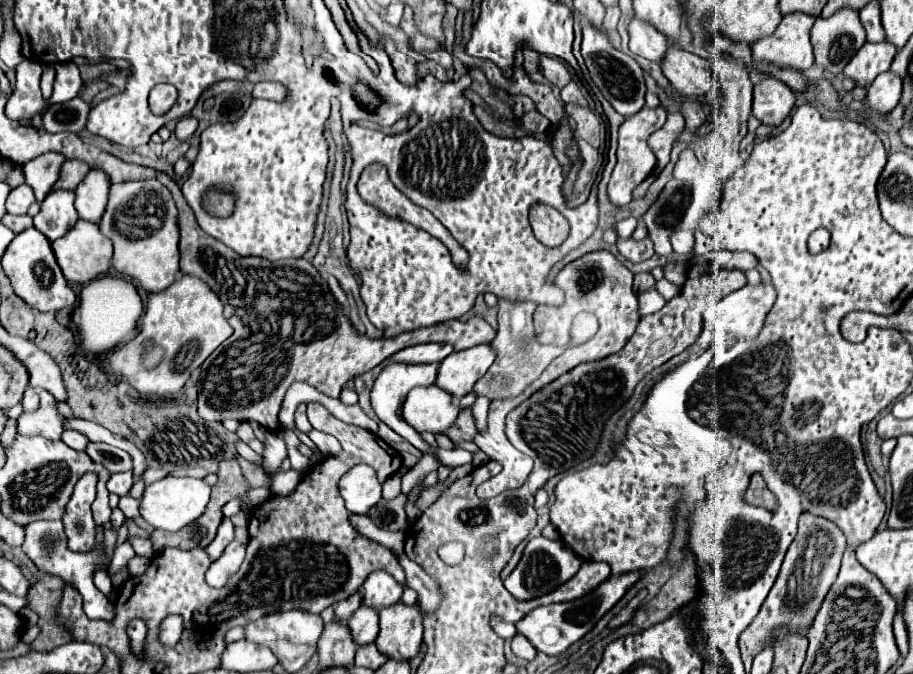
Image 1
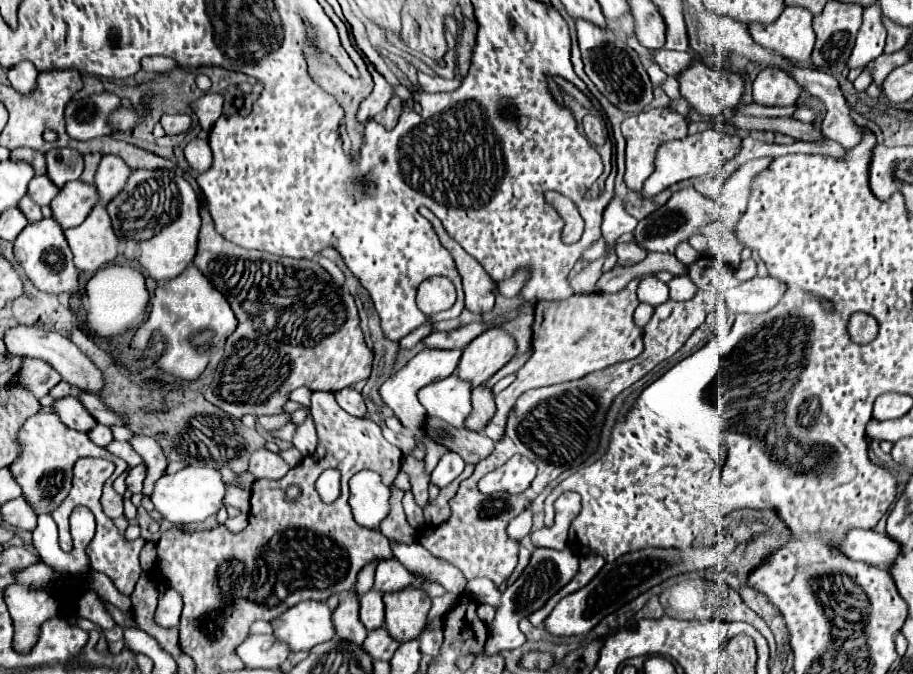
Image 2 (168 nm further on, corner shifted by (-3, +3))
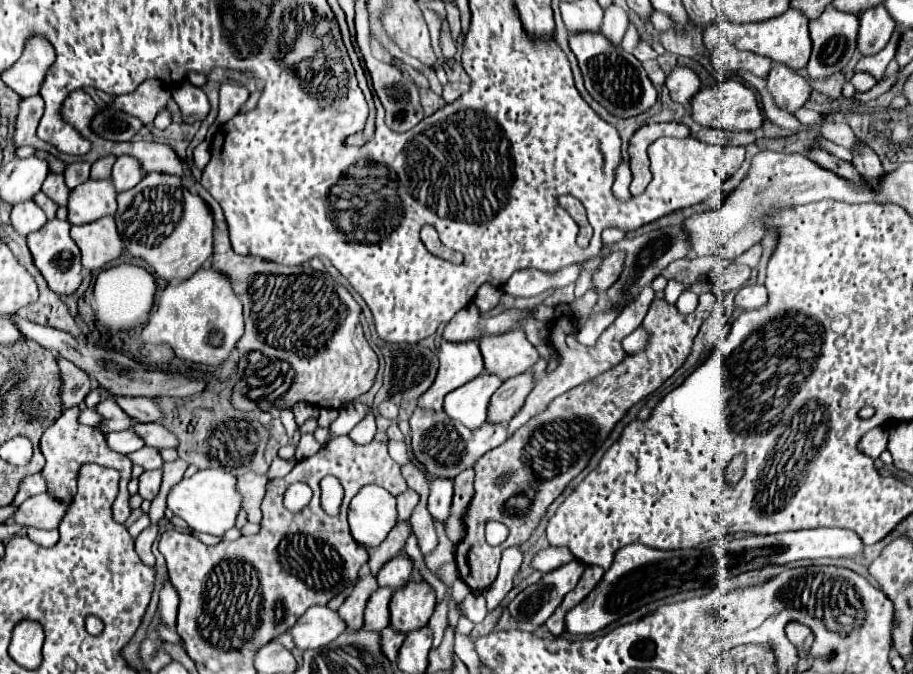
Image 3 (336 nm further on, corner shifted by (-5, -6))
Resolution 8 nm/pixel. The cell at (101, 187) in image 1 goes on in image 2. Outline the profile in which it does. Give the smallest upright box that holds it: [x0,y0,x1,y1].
[94,155,132,205]

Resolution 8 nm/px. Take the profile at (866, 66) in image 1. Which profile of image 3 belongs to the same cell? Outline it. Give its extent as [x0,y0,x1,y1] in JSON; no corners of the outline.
[858,4,894,56]

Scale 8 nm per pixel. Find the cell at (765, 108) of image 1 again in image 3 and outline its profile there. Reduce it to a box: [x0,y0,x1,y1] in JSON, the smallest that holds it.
[766,64,810,112]

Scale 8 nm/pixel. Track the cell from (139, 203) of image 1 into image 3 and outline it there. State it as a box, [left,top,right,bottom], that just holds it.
[114,174,214,282]

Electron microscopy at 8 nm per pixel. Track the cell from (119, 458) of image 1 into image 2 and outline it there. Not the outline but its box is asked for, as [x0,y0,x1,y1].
[108,441,142,467]

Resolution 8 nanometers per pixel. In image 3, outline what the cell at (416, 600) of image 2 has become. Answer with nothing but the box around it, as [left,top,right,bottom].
[390,582,436,634]

